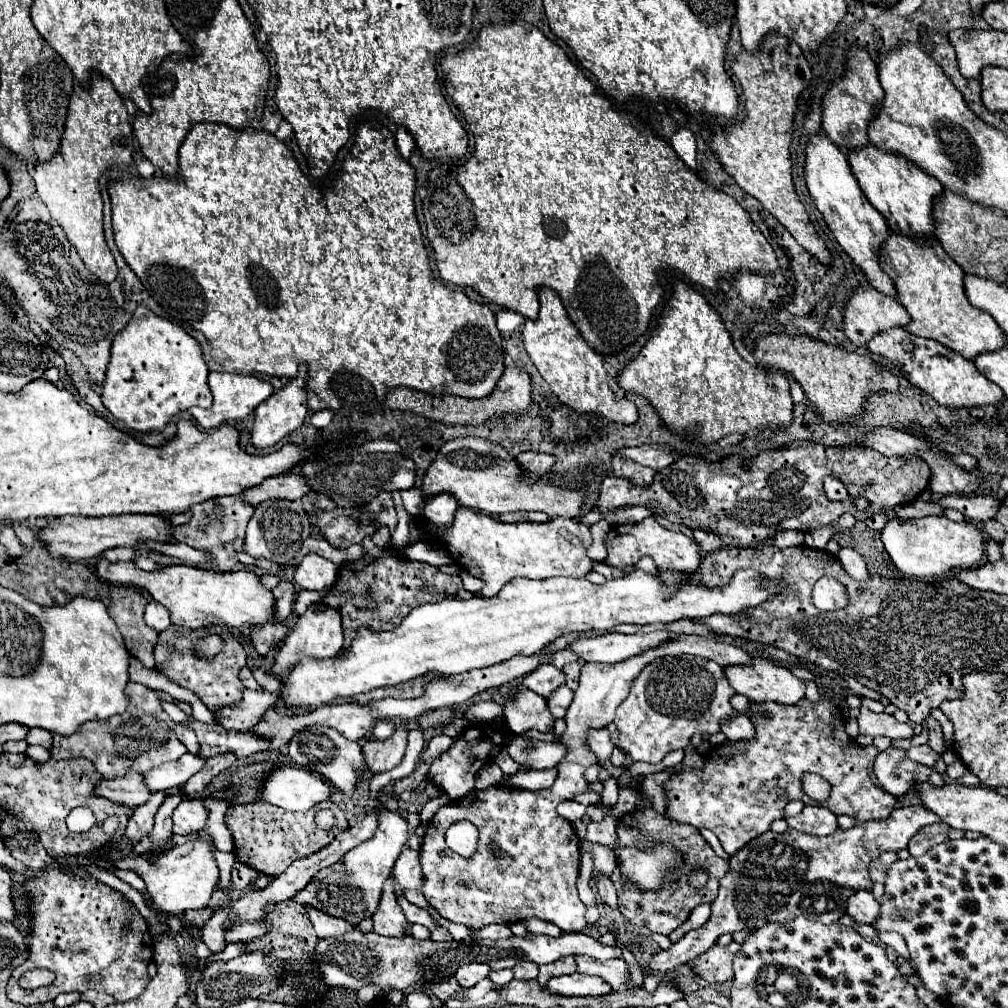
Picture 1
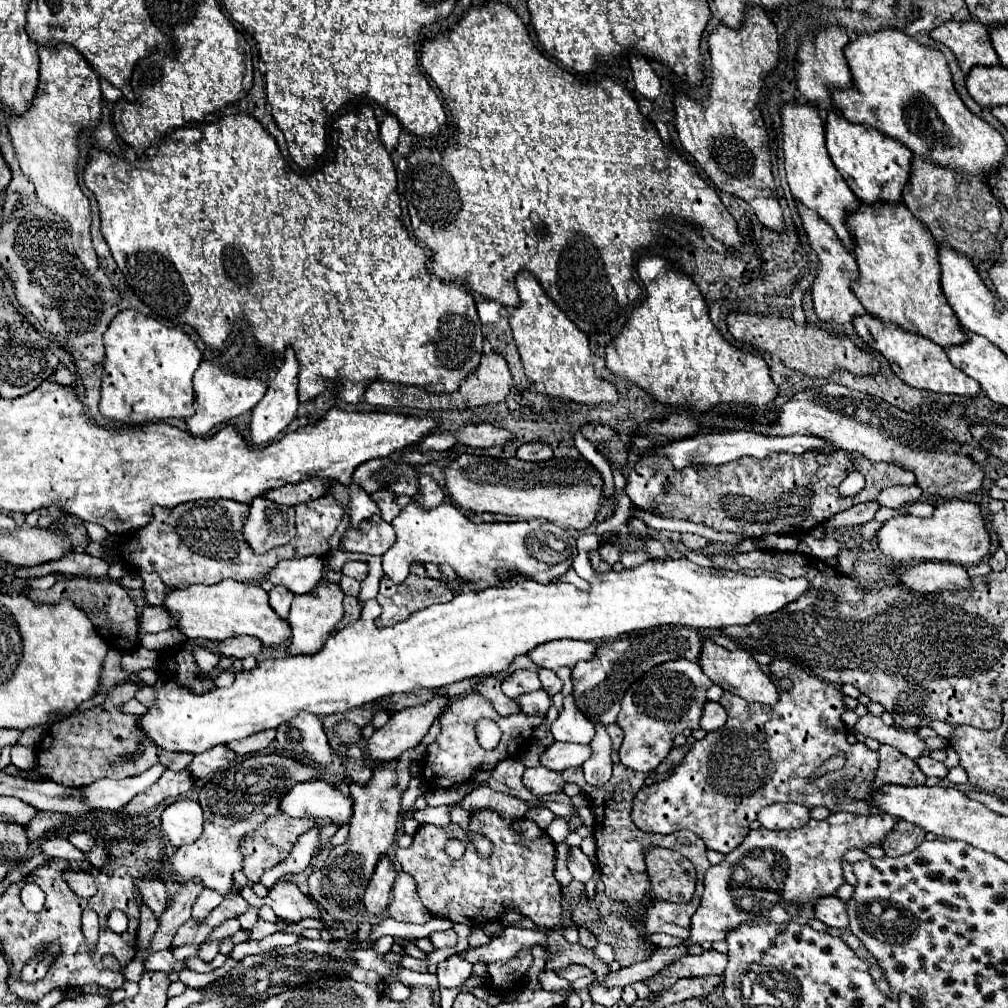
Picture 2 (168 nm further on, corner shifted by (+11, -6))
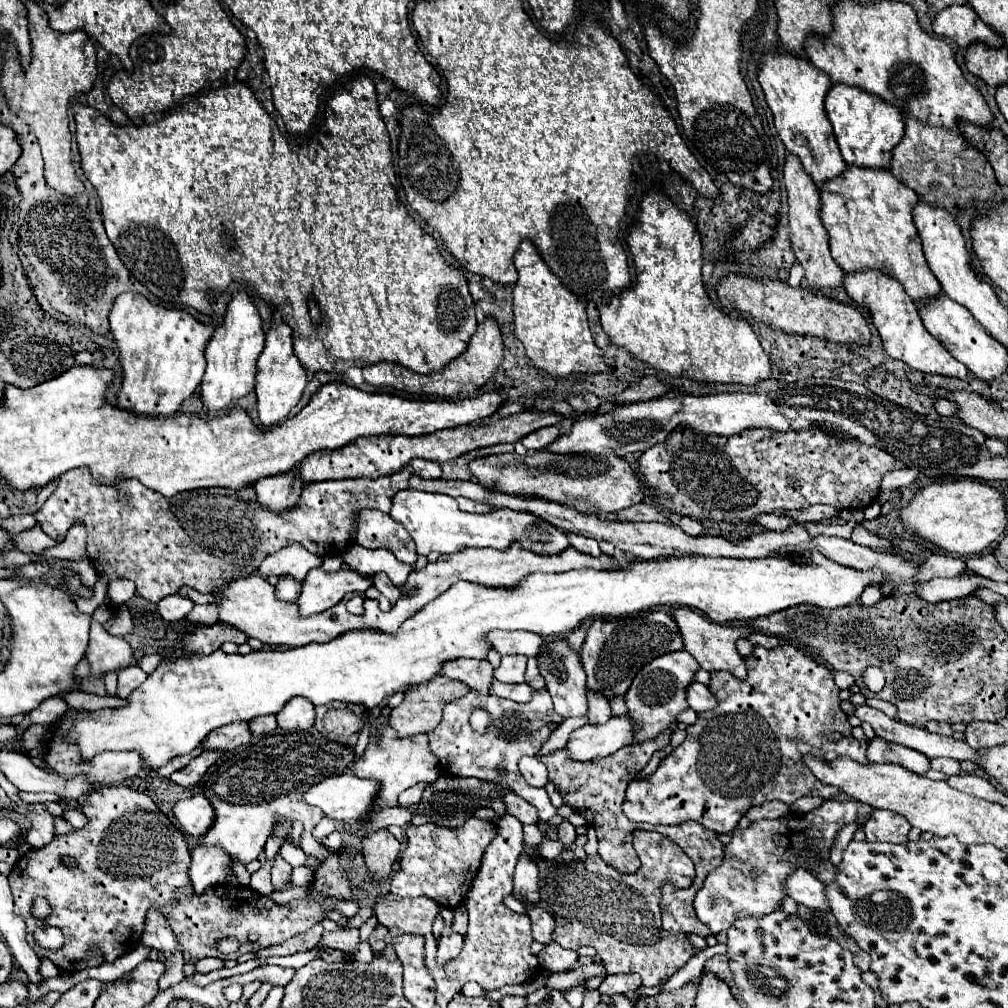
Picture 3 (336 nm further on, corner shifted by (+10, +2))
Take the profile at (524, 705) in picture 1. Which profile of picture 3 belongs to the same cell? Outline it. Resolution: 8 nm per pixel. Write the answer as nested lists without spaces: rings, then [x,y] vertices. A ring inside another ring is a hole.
[[[451,660],[445,664],[443,674],[467,684],[469,688],[489,694],[491,682],[493,682],[493,666],[487,660]]]

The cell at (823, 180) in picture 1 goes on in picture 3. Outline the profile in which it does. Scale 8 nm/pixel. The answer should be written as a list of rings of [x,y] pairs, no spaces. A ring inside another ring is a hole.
[[[779,50],[777,54],[767,52],[763,56],[759,84],[765,92],[765,100],[775,118],[775,128],[787,152],[797,156],[803,170],[809,172],[813,184],[821,188],[825,182],[841,176],[847,164],[841,160],[841,152],[837,148],[837,142],[833,140],[833,128],[823,108],[825,94],[831,88],[829,76],[825,76],[825,72],[817,72],[809,64],[809,60],[793,60],[789,52]]]

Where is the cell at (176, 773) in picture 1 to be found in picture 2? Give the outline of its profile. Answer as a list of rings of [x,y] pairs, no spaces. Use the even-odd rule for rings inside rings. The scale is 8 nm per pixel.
[[[156,764],[148,772],[132,778],[124,778],[124,780],[100,778],[88,786],[74,788],[72,794],[78,794],[90,810],[118,810],[126,806],[136,794],[150,788],[162,776],[164,770],[166,768],[162,764]]]

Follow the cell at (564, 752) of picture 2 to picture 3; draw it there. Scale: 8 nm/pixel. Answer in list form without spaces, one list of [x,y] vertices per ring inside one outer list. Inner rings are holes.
[[[613,716],[607,724],[591,726],[585,724],[571,732],[565,746],[567,756],[575,762],[605,758],[623,746],[631,744],[633,724],[629,716]]]

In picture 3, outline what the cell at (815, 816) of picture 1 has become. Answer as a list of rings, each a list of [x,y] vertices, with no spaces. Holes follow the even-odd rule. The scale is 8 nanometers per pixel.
[[[773,800],[773,802],[765,802],[761,806],[753,806],[749,808],[747,812],[747,818],[753,822],[753,820],[761,820],[761,818],[769,818],[769,820],[775,820],[775,818],[781,818],[781,816],[787,816],[791,812],[789,804],[781,802],[781,800]]]

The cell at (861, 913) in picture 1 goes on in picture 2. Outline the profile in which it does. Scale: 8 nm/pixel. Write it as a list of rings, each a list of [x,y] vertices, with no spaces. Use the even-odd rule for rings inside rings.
[[[824,896],[816,900],[816,920],[834,928],[848,928],[846,904],[836,896]]]

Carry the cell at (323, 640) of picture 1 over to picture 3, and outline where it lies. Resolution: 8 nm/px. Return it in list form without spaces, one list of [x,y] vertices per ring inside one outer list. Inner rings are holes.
[[[321,568],[309,572],[303,580],[303,590],[297,600],[299,616],[321,614],[323,610],[333,608],[343,600],[347,592],[355,592],[355,588],[369,588],[371,578],[359,576],[357,572],[345,568],[335,574],[327,574]]]

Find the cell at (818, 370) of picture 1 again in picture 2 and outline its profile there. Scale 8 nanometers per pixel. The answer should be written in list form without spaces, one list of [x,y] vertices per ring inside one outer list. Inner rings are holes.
[[[730,312],[726,316],[726,324],[736,340],[752,344],[758,350],[778,354],[788,368],[794,368],[808,376],[830,376],[838,368],[844,368],[856,376],[876,374],[880,370],[878,360],[870,352],[856,346],[848,336],[838,336],[822,330],[820,324],[796,324],[792,318],[764,316],[754,312]]]

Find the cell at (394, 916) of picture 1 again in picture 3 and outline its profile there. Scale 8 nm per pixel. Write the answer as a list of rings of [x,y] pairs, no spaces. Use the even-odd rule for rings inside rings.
[[[385,828],[369,832],[363,838],[363,858],[367,868],[367,880],[379,884],[385,878],[391,878],[391,866],[399,858],[401,842],[395,840]]]

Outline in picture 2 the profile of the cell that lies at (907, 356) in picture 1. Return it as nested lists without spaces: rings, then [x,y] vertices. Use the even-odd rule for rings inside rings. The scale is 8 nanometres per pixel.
[[[864,314],[864,316],[856,316],[856,320],[852,320],[858,336],[874,350],[878,350],[888,364],[892,366],[894,374],[904,380],[906,384],[920,388],[920,390],[932,390],[932,392],[940,392],[940,394],[960,394],[960,396],[976,396],[980,392],[980,386],[974,378],[966,376],[964,372],[960,372],[958,368],[952,366],[952,362],[948,360],[946,352],[942,350],[942,346],[934,344],[928,338],[922,338],[918,334],[912,332],[904,332],[902,328],[898,328],[896,324],[884,324],[882,320],[876,320],[876,316],[872,314]]]

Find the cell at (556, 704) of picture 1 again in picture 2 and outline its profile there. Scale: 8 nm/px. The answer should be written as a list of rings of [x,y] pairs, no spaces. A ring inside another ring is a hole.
[[[544,690],[528,692],[528,694],[518,696],[514,700],[520,704],[520,710],[524,714],[540,714],[540,716],[544,716],[548,712],[548,706],[550,706],[550,698],[548,698],[548,694]]]

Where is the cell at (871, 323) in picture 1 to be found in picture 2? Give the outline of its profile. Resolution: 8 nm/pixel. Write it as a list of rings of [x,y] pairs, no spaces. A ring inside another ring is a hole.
[[[796,200],[796,206],[798,206],[798,214],[802,218],[802,226],[804,226],[804,232],[808,236],[808,244],[810,248],[816,252],[816,258],[818,258],[818,266],[816,266],[816,278],[814,278],[814,284],[812,284],[812,302],[814,302],[814,310],[818,314],[818,318],[822,322],[838,322],[838,324],[846,324],[846,322],[852,322],[852,316],[856,314],[864,314],[864,306],[860,304],[860,300],[854,296],[854,292],[850,290],[850,282],[858,278],[858,266],[856,266],[856,260],[852,256],[852,252],[848,252],[836,232],[832,232],[832,228],[820,220],[820,216],[816,216],[810,208],[804,208],[798,200]]]

